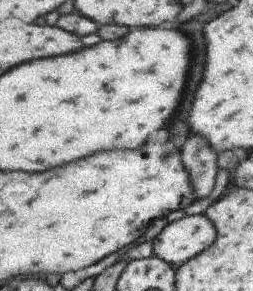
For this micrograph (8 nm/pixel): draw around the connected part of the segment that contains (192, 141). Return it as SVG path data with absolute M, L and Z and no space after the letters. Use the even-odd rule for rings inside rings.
M190 136L186 140L188 142L182 147L186 170L190 172L190 178L194 182L197 198L206 198L216 186L219 154L202 136Z

